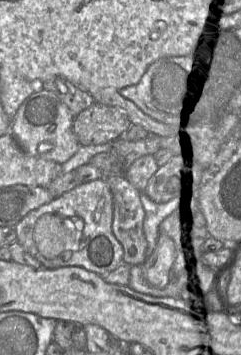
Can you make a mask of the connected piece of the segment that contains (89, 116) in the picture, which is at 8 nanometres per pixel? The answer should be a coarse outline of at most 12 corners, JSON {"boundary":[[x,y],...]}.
{"boundary":[[94,102],[75,116],[81,146],[119,139],[132,125],[117,107]]}

